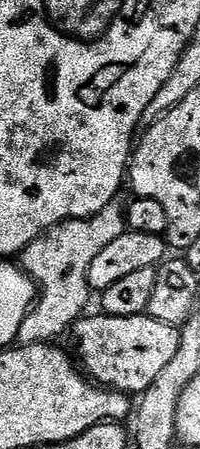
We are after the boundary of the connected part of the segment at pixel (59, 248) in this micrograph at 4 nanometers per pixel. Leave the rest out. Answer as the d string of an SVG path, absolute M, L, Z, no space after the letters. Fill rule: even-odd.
M109 204L101 213L93 217L83 217L81 221L64 221L34 239L19 254L18 261L25 273L36 282L38 296L35 305L26 315L16 336L21 345L47 345L55 342L64 332L71 330L81 317L85 316L88 305L88 272L90 263L118 235L126 232L126 217L123 212Z

